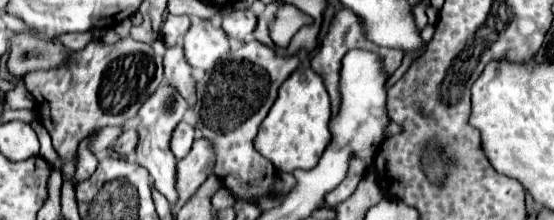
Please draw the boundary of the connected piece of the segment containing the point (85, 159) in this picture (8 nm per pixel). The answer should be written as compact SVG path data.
M86 138L86 140L80 144L80 148L78 148L80 160L78 160L78 164L76 164L76 172L74 172L74 176L72 176L74 186L76 186L78 182L90 178L90 174L94 174L94 170L96 170L96 166L98 166L96 158L92 156L92 152L88 152L88 142L90 142L90 138Z

